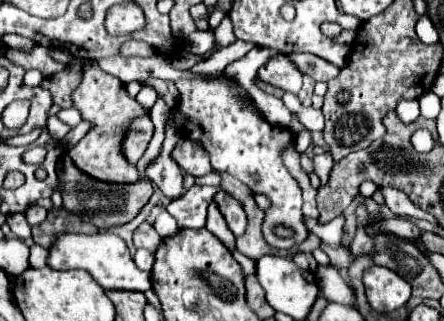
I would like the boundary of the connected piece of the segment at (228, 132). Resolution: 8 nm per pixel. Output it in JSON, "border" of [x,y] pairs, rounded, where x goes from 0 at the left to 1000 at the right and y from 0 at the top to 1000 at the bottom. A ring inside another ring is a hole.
{"border":[[[408,249],[399,262],[405,346],[423,364],[428,389],[414,396],[419,421],[428,433],[450,433],[464,458],[477,526],[509,533],[527,551],[536,551],[550,576],[568,589],[568,601],[590,601],[608,620],[608,645],[599,651],[599,676],[590,695],[590,732],[599,757],[613,776],[658,776],[662,763],[685,757],[694,738],[694,713],[680,682],[680,601],[667,570],[667,558],[649,539],[631,495],[631,464],[640,445],[658,445],[658,421],[649,402],[617,396],[599,371],[590,371],[581,352],[568,346],[568,333],[550,333],[536,315],[536,290],[554,290],[532,259],[523,271],[468,249]],[[617,701],[640,701],[667,720],[662,745],[626,745],[613,713]]]}

